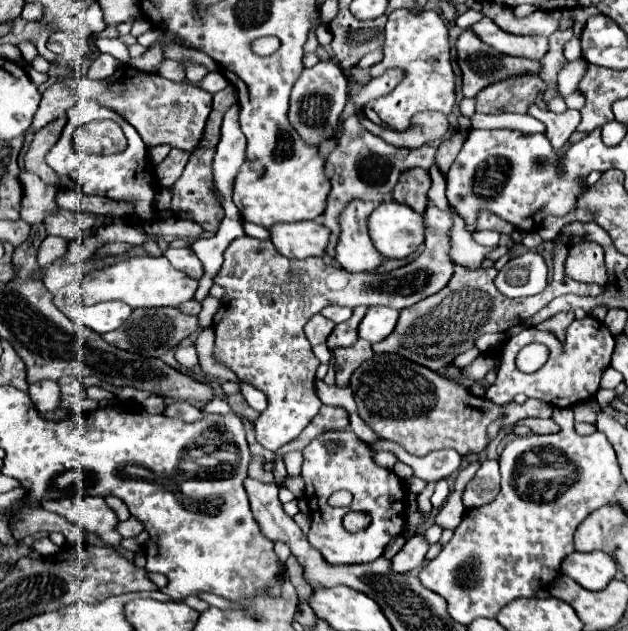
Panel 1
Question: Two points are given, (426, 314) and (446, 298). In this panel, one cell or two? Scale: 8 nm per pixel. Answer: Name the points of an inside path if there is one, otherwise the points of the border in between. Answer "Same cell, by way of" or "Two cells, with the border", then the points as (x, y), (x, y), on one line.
Same cell, by way of (433, 315)

